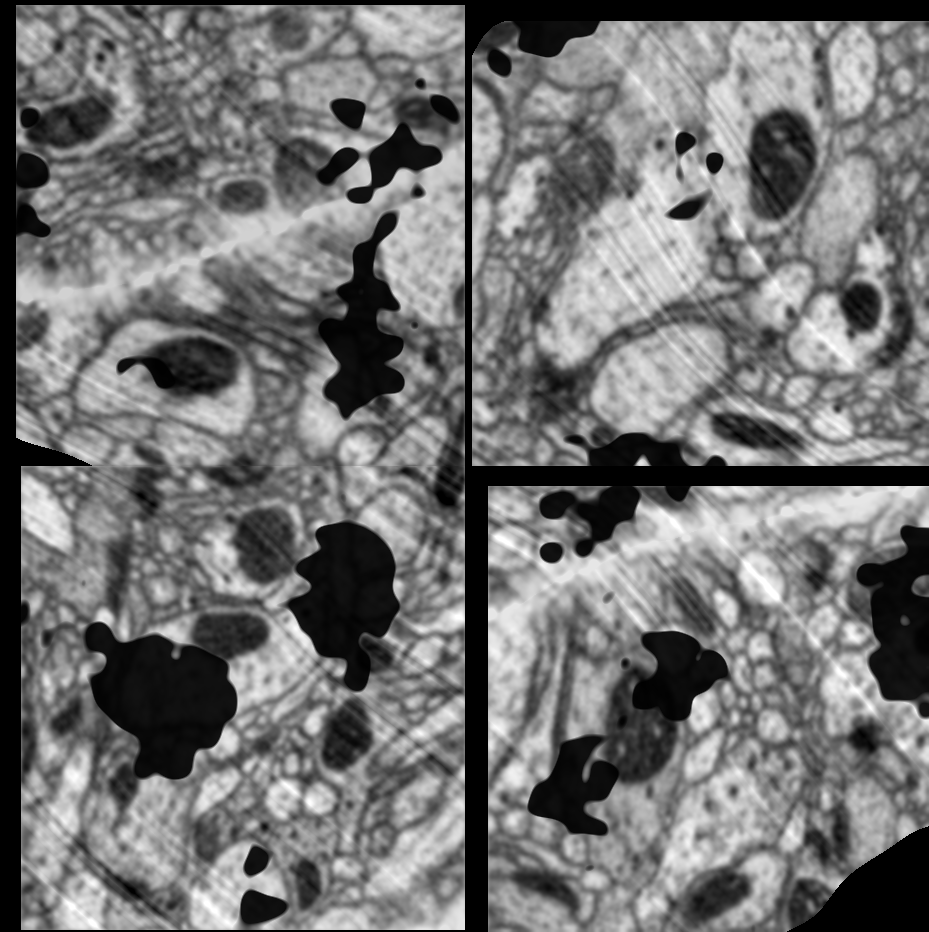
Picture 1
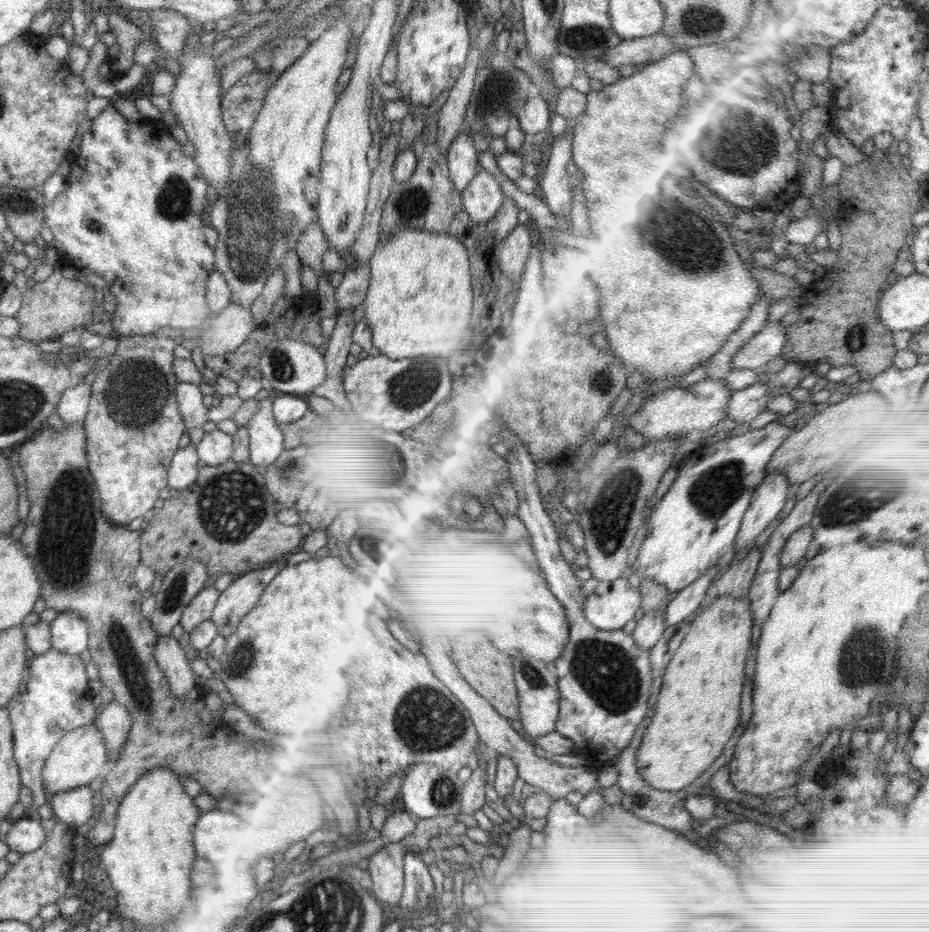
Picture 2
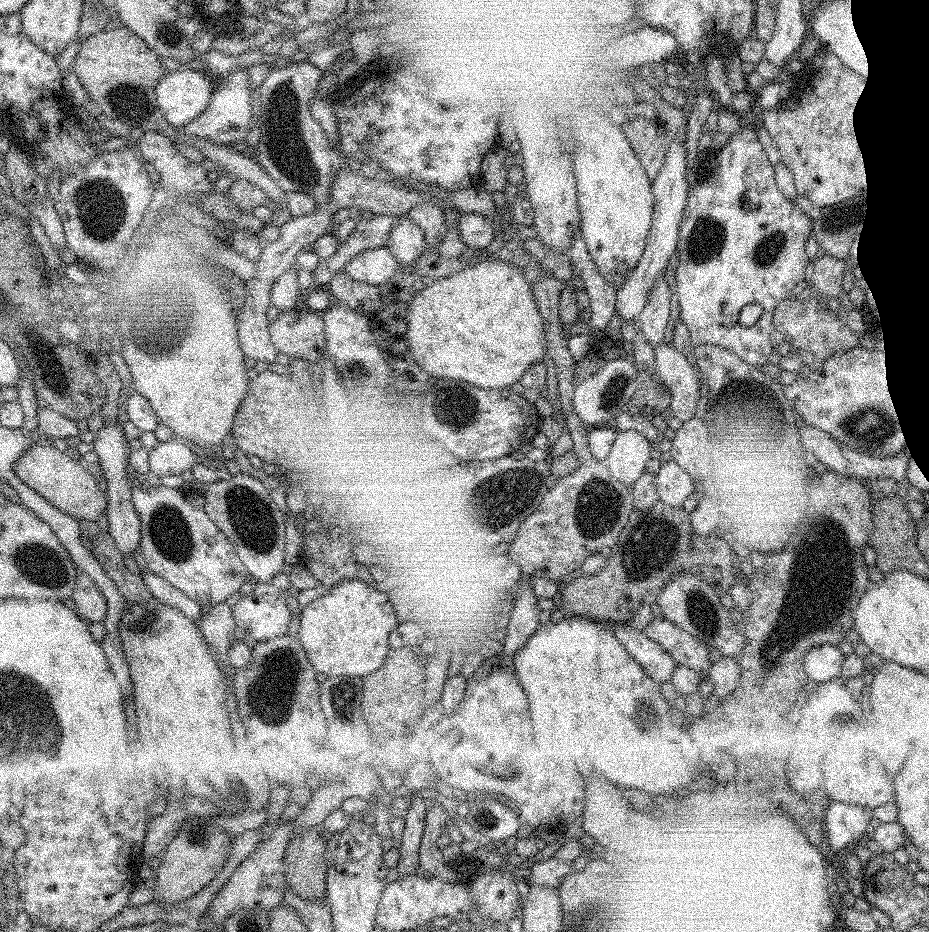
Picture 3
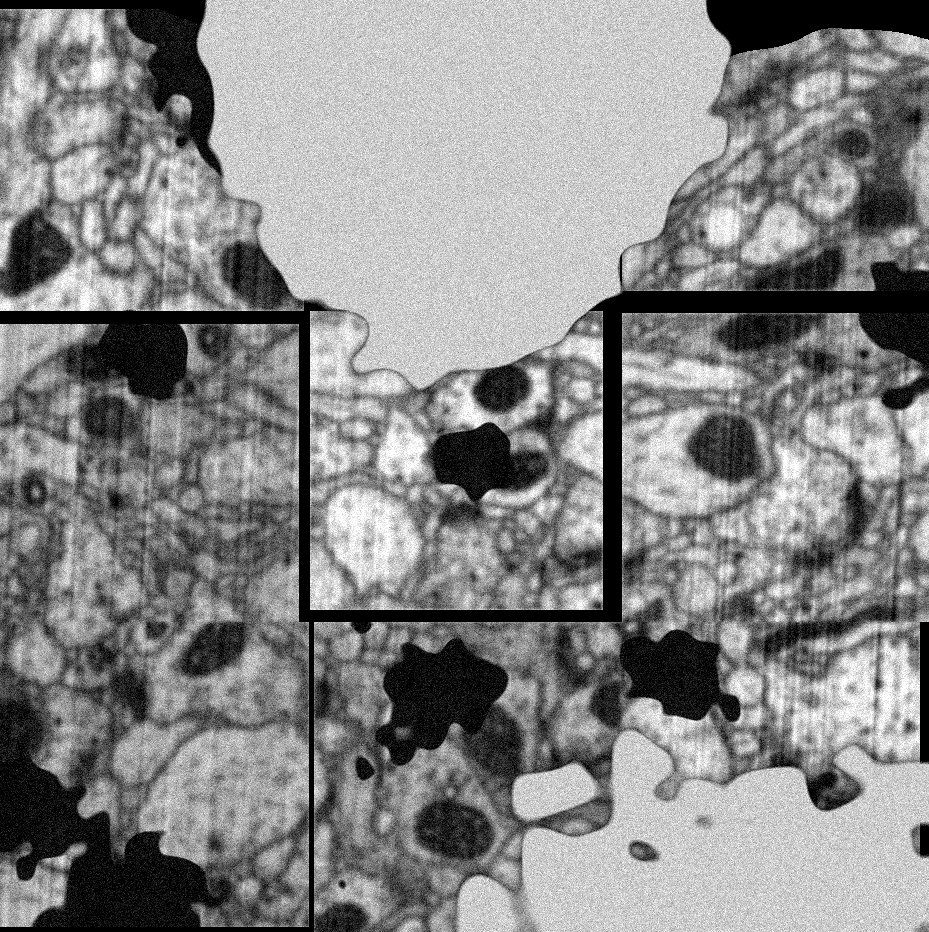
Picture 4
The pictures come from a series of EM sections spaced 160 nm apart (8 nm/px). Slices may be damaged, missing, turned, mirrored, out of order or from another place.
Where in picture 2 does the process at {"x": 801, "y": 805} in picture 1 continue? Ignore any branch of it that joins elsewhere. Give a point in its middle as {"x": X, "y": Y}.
{"x": 73, "y": 404}

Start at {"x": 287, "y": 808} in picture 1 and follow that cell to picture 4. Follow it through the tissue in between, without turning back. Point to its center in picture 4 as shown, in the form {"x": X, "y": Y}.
{"x": 734, "y": 637}

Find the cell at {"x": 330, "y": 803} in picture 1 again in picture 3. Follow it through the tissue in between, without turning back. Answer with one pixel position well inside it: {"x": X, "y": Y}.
{"x": 406, "y": 242}

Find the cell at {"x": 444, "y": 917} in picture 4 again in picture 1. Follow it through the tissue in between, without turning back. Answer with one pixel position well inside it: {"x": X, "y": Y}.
{"x": 706, "y": 708}

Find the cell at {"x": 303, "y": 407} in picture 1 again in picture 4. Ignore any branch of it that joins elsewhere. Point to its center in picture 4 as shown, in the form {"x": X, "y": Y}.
{"x": 135, "y": 758}

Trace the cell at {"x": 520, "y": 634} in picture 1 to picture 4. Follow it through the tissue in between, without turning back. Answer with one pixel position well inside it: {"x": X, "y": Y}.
{"x": 229, "y": 791}

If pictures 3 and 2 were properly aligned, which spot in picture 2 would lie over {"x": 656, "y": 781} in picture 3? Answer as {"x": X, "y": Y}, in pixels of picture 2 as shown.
{"x": 271, "y": 739}

